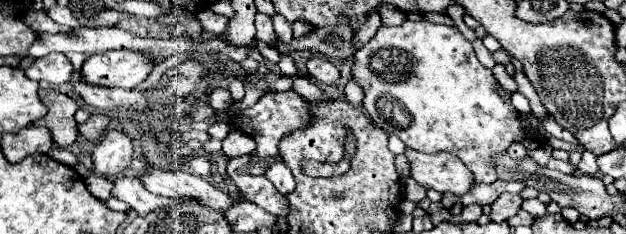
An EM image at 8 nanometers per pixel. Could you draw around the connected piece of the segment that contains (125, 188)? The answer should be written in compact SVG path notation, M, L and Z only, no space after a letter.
M118 177L116 189L112 189L112 197L128 203L134 211L138 211L138 215L146 215L158 207L176 205L174 199L166 199L166 197L160 197L160 195L146 191L144 185L136 177Z

